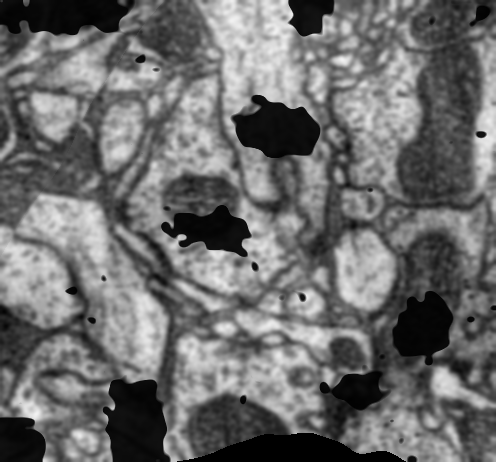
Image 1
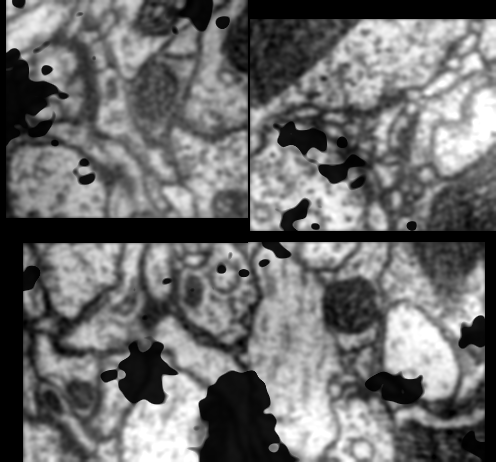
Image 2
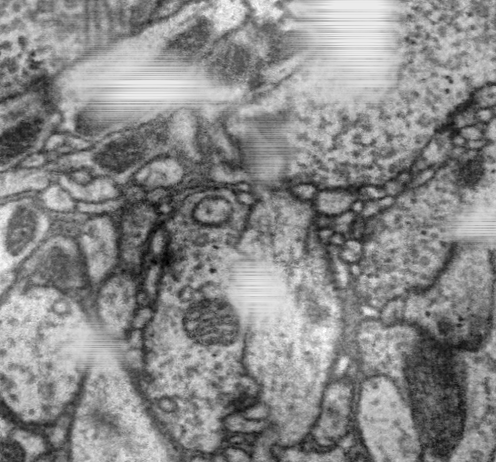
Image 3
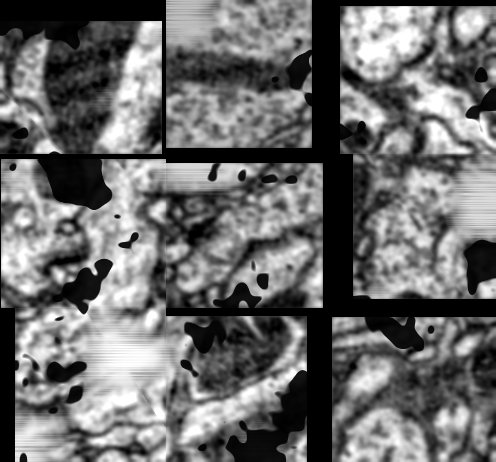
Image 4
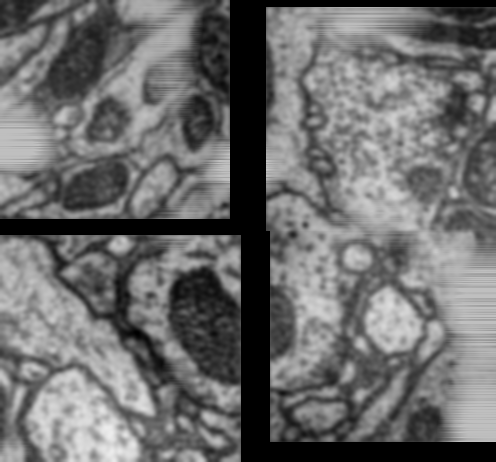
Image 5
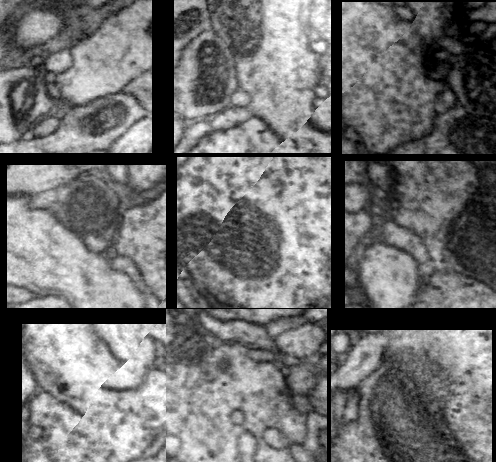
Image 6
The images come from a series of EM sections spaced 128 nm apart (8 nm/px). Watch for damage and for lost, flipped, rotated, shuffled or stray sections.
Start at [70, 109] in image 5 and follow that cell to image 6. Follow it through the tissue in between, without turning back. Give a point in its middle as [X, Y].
[59, 63]

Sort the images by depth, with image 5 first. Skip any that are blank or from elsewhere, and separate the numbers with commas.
5, 6, 1, 3, 4, 2

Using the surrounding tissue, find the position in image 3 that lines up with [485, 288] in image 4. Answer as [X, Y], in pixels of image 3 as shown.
[313, 312]

